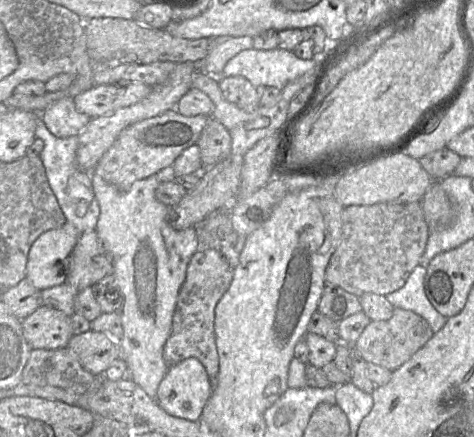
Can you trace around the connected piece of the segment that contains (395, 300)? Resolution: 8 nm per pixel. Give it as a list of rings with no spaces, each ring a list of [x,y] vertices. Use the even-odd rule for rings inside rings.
[[[417,265],[406,283],[399,290],[385,295],[394,308],[410,310],[422,316],[431,326],[434,334],[445,325],[447,318],[441,315],[426,296],[424,279],[427,267]]]

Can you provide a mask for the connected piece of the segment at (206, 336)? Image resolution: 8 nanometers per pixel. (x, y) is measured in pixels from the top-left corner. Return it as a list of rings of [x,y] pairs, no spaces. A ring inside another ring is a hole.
[[[200,248],[194,253],[177,297],[171,333],[163,349],[163,358],[168,367],[190,357],[198,359],[207,371],[212,389],[217,383],[219,372],[219,355],[214,332],[215,307],[228,290],[234,269],[218,249]]]

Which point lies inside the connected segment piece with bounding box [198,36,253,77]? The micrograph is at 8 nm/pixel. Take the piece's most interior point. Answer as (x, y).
(222, 48)

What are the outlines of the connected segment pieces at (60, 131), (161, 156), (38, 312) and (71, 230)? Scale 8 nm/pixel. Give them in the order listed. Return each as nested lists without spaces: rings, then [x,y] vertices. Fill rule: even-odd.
[[[65,97],[45,109],[40,120],[57,138],[78,136],[90,118],[76,110],[73,98]]]
[[[171,109],[161,115],[134,123],[121,131],[92,172],[117,189],[127,191],[136,181],[168,171],[185,149],[196,144],[208,117],[212,116],[186,117]]]
[[[41,305],[21,322],[31,349],[65,348],[73,336],[70,317],[52,307]]]
[[[70,223],[41,234],[32,244],[26,264],[26,279],[39,291],[66,282],[68,259],[80,233]]]

